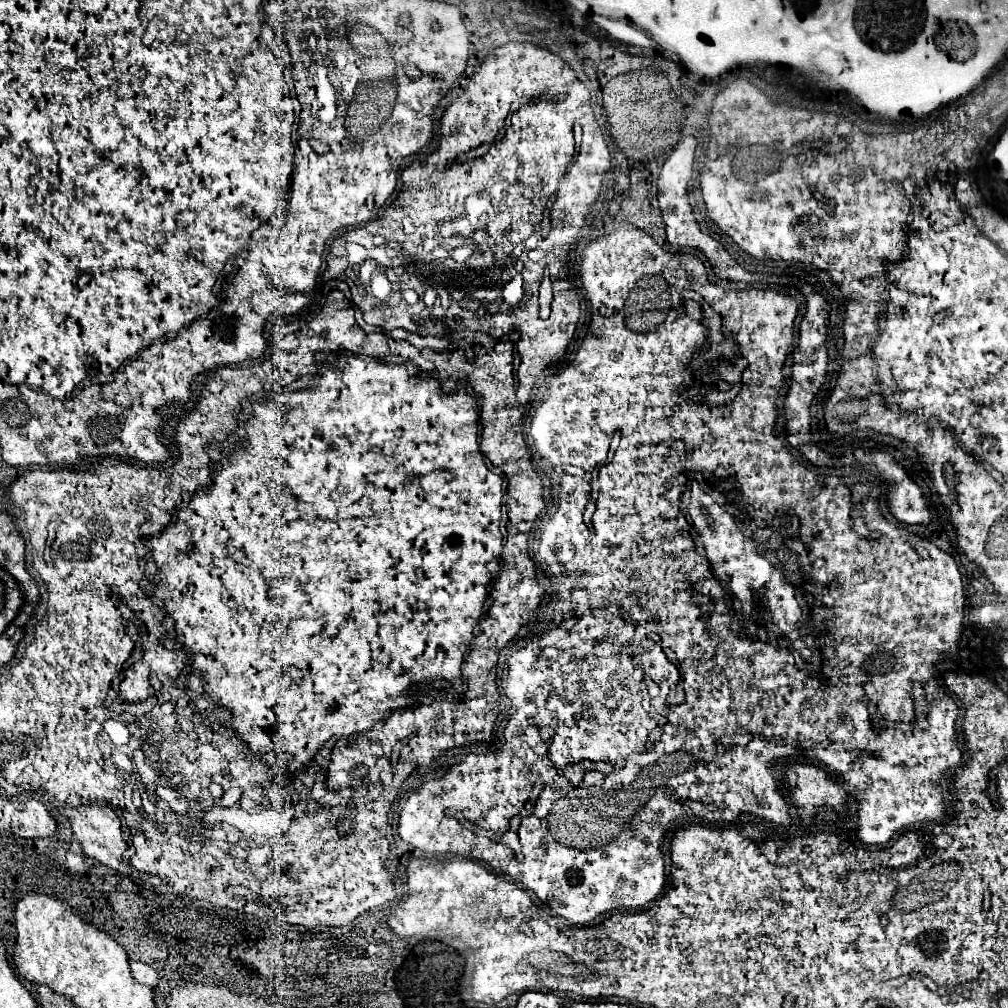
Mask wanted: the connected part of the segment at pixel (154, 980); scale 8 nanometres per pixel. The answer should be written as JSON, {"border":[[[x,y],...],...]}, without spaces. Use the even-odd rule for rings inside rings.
{"border":[[[129,960],[129,966],[131,966],[131,974],[133,974],[133,978],[139,982],[139,984],[145,984],[145,986],[149,986],[149,988],[157,988],[157,984],[159,984],[159,974],[149,966],[149,964],[145,964],[145,962],[139,962],[139,960]]]}

